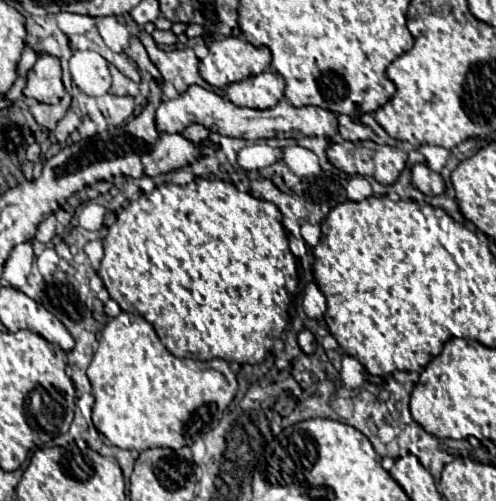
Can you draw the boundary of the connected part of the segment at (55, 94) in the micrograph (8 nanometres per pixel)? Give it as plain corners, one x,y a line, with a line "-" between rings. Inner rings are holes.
40,55
36,65
28,71
26,97
34,97
40,103
60,103
66,89
62,83
60,59
54,55

